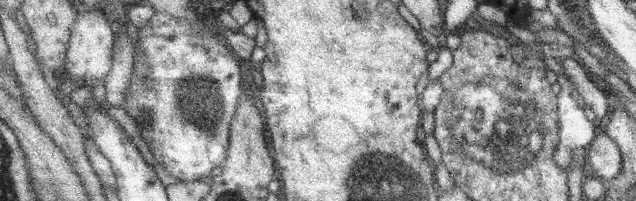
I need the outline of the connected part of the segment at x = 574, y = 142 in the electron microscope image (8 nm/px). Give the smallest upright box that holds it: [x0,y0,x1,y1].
[552,74,599,168]

